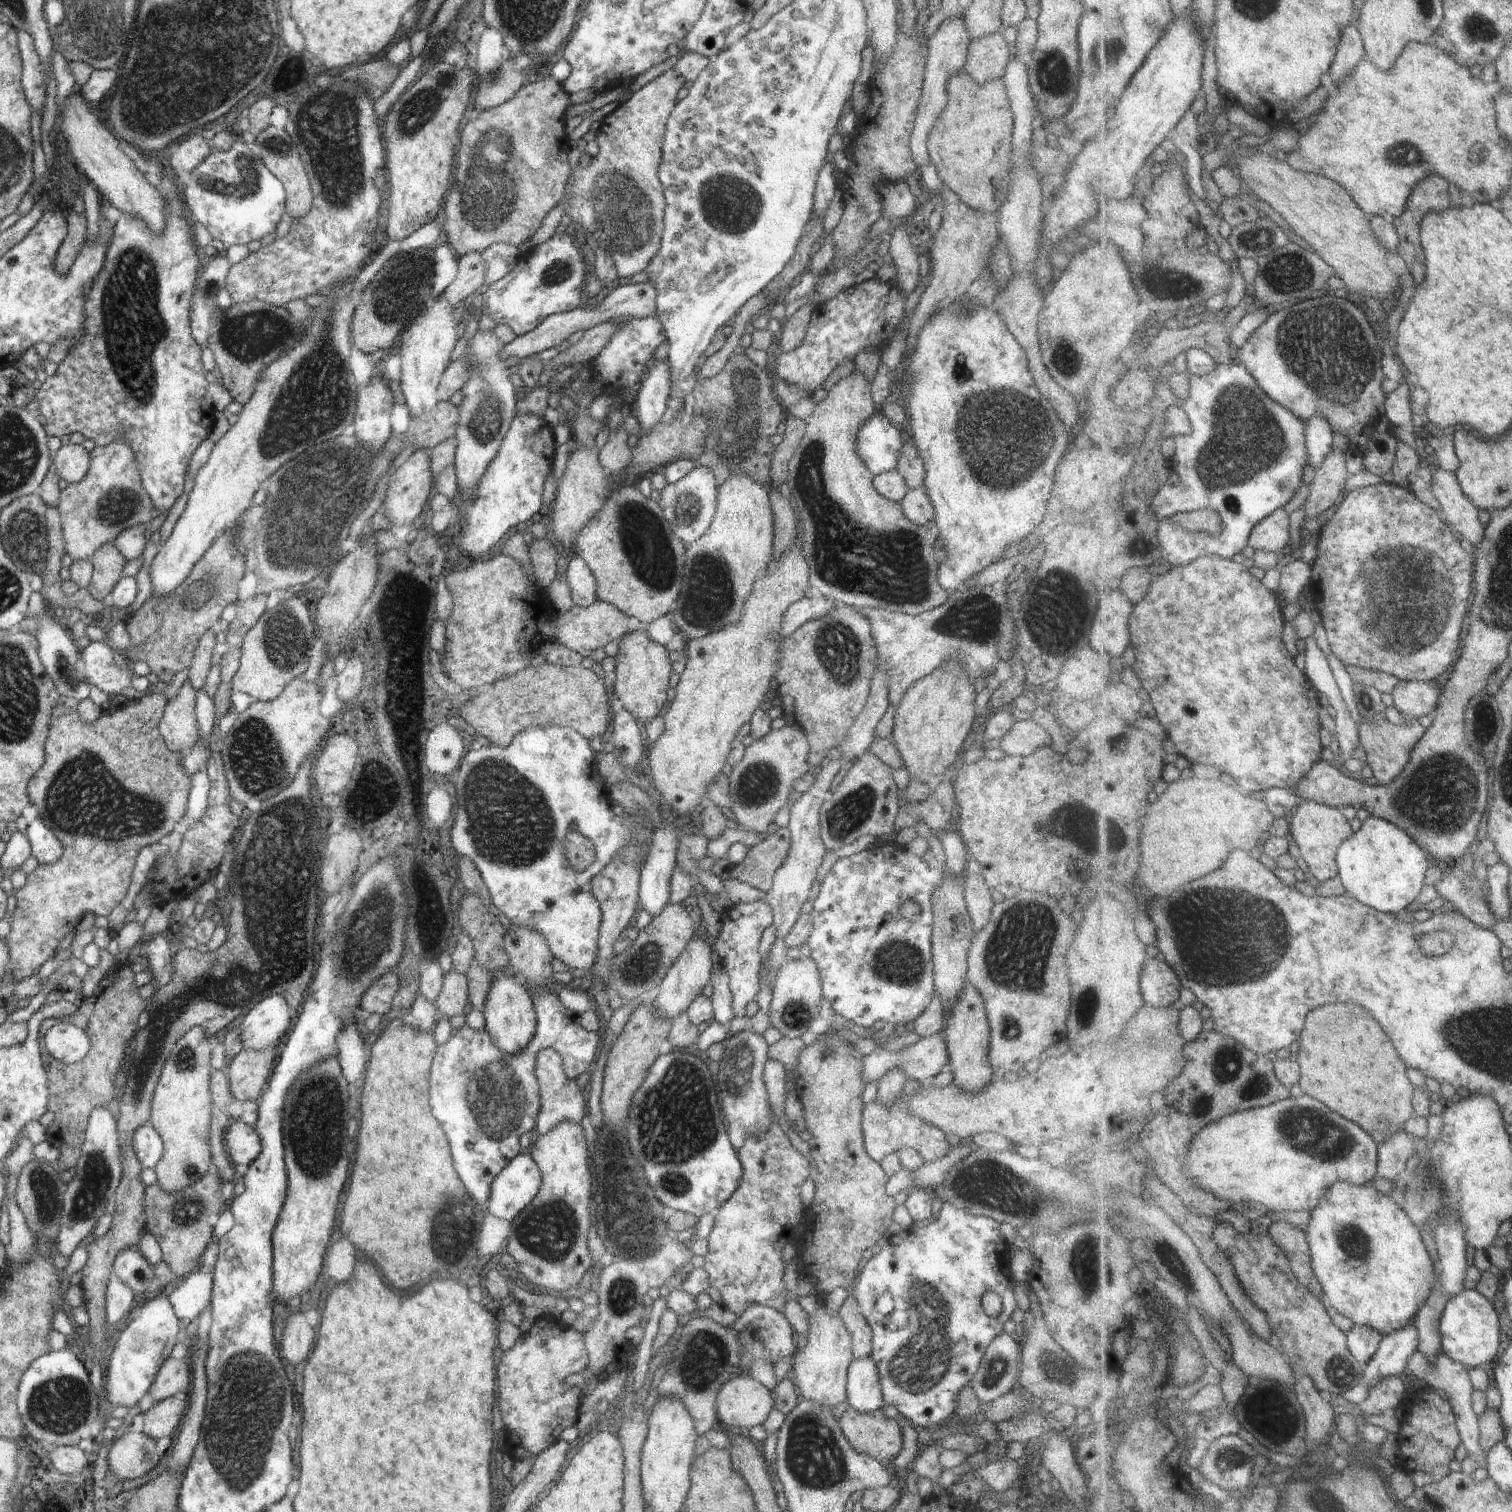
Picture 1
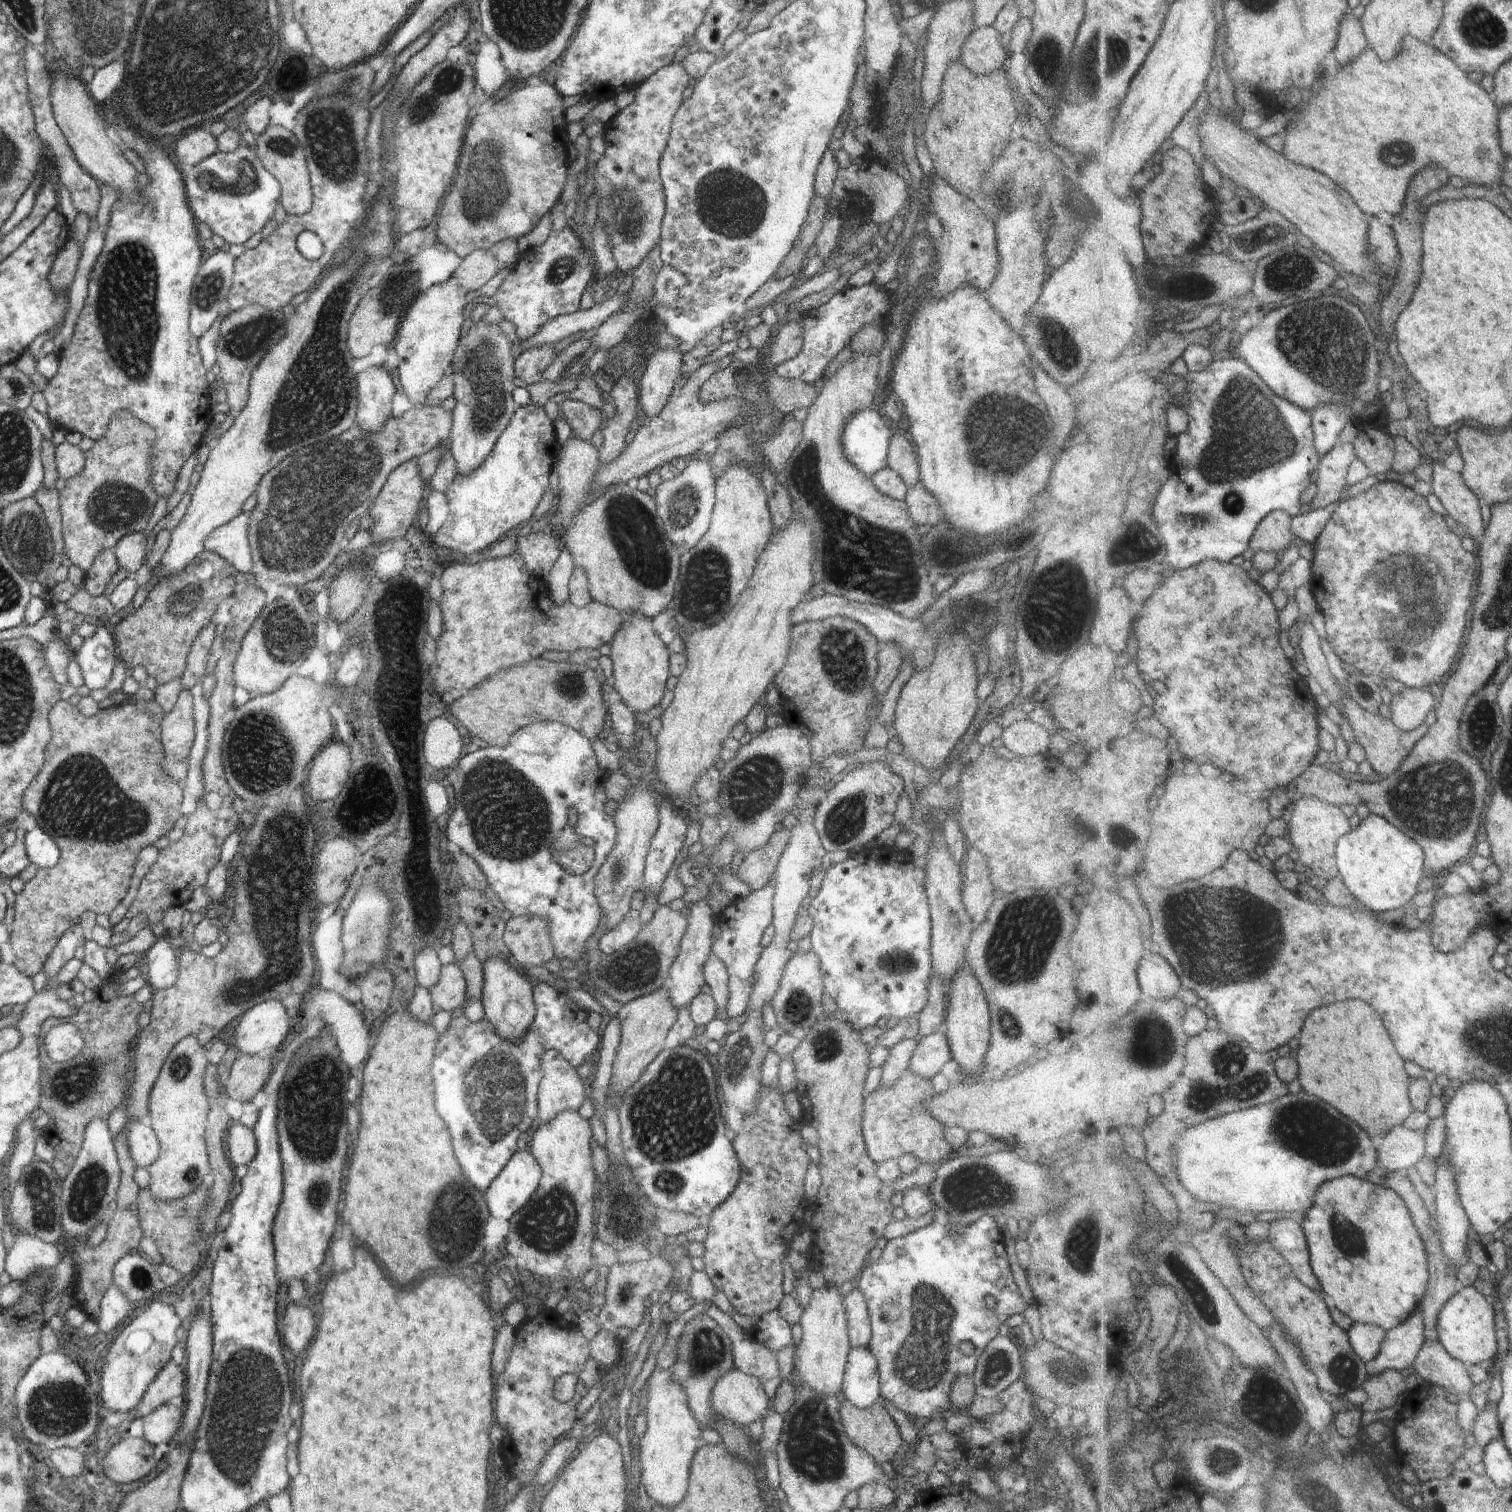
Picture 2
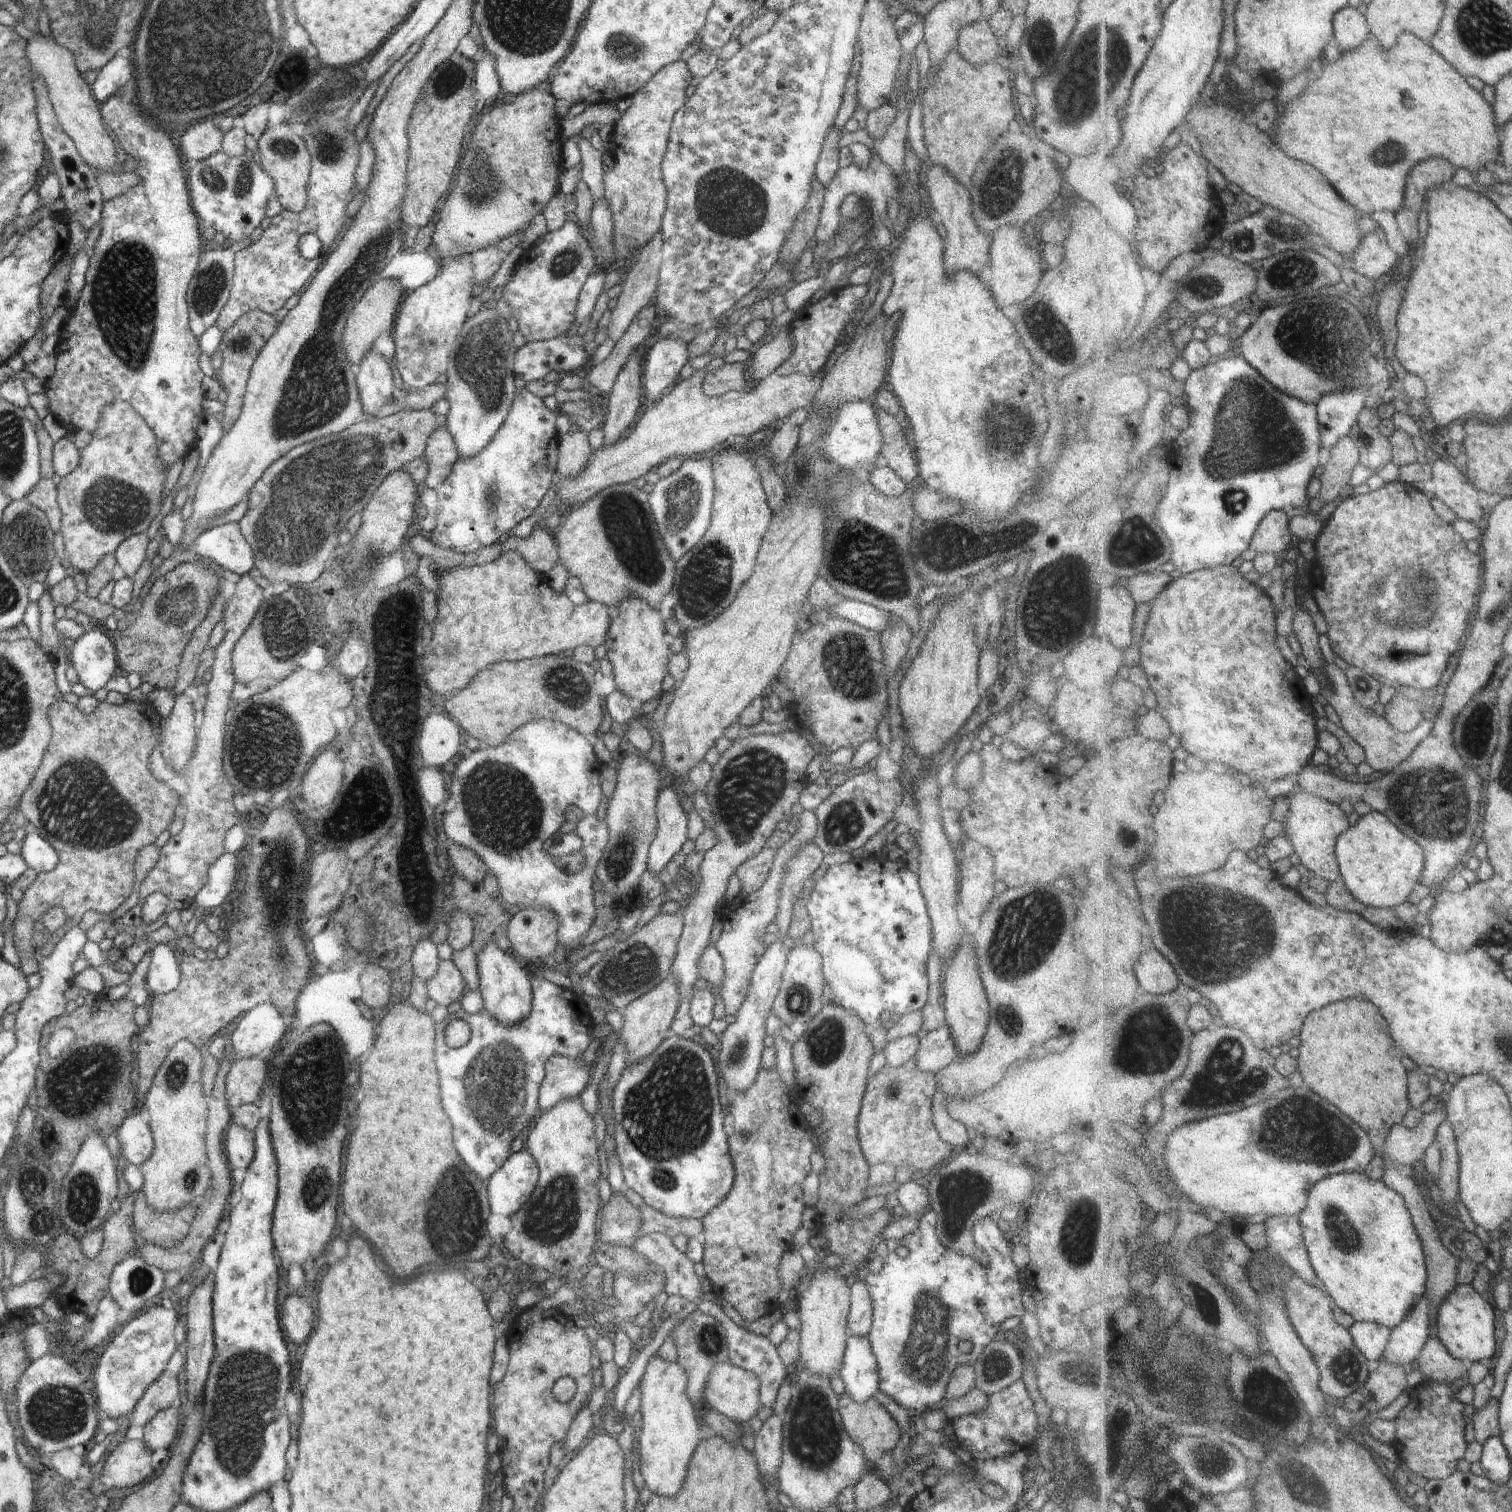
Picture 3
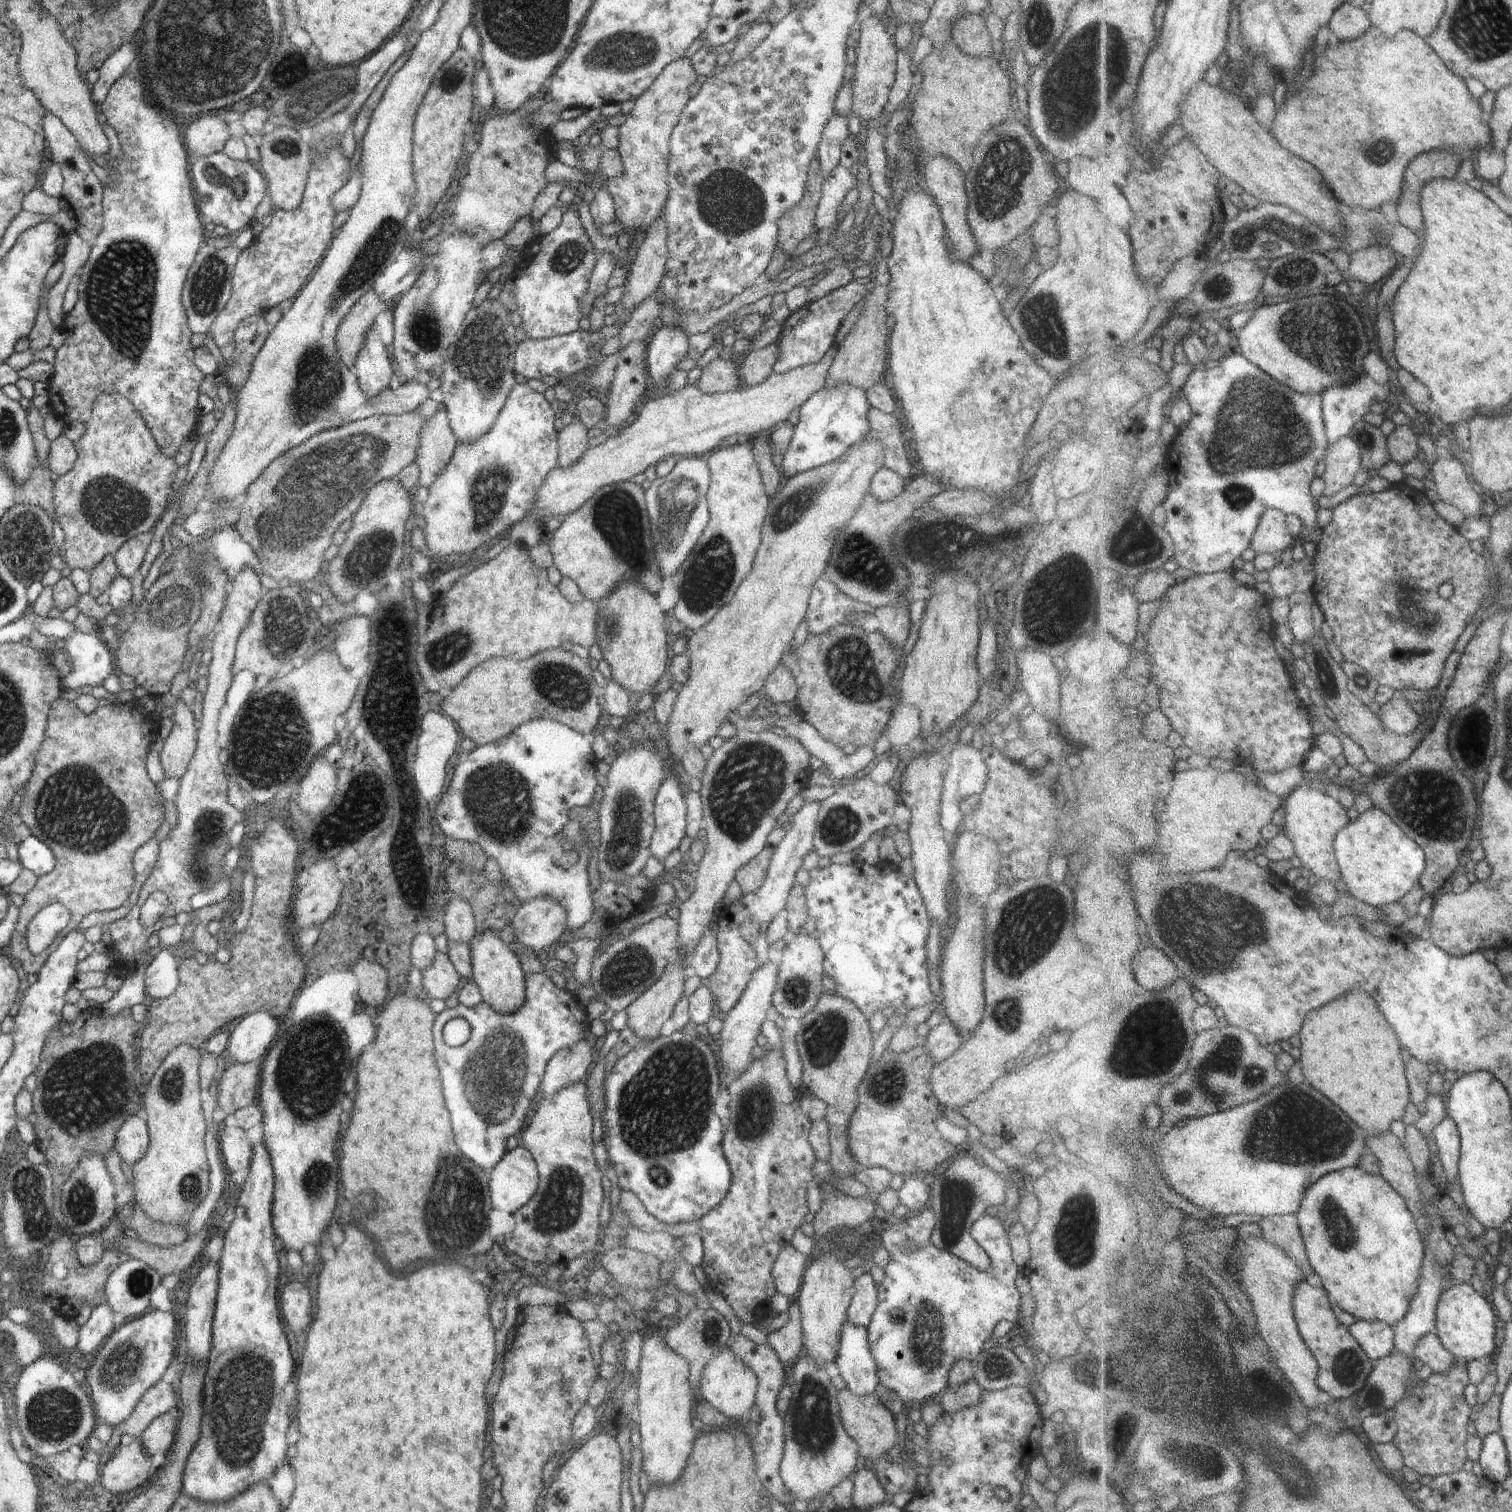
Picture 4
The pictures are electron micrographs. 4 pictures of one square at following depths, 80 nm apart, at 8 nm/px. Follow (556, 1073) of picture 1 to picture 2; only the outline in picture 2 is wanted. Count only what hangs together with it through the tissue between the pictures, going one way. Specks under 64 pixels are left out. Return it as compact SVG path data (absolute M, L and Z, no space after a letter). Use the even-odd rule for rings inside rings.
M556 1050L540 1056L542 1079L537 1093L540 1126L560 1116L560 1112L578 1112L585 1101L585 1086L576 1069Z

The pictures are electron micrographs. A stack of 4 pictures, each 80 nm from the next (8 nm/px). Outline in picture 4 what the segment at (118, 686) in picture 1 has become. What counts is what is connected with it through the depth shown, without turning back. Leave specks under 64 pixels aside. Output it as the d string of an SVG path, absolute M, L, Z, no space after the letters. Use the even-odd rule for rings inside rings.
M98 628L89 634L74 631L64 639L64 642L65 648L63 651L68 656L72 667L72 671L63 677L62 686L64 689L83 688L84 690L90 690L93 686L102 685L112 672L117 673L113 651L106 646Z

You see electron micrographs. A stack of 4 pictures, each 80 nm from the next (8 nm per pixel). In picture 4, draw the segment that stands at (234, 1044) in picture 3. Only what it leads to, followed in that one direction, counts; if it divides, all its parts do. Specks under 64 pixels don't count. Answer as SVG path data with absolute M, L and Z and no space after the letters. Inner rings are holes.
M266 1011L246 1015L230 1033L224 1061L258 1063L278 1034L278 1023Z

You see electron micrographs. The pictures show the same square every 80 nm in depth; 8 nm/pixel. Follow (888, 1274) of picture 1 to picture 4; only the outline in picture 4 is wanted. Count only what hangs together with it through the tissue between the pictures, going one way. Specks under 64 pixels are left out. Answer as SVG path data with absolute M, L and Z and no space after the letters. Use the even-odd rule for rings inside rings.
M926 1206L919 1213L910 1214L899 1224L882 1226L875 1234L877 1242L888 1250L890 1262L886 1266L883 1281L877 1284L879 1301L870 1324L865 1328L869 1347L876 1361L879 1383L896 1392L904 1402L914 1402L914 1406L923 1404L929 1398L940 1397L944 1387L949 1385L947 1380L951 1364L958 1359L974 1362L998 1322L1008 1320L1018 1324L1022 1320L1021 1294L1014 1281L1020 1268L1013 1259L1007 1230L1002 1225L1002 1216L984 1214L972 1224L972 1238L984 1249L991 1262L989 1268L983 1271L932 1244L931 1234L936 1221L935 1212L930 1206ZM907 1240L916 1243L917 1249L908 1251ZM894 1308L900 1308L905 1313L900 1322L894 1322L891 1316Z

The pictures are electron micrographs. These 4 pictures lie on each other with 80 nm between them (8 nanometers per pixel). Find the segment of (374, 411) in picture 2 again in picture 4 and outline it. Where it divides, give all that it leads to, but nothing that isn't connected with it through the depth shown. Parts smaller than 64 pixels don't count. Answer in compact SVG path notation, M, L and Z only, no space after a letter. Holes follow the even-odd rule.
M376 326L370 327L353 364L359 387L366 396L376 396L391 387L395 365L389 357L388 348L382 342Z

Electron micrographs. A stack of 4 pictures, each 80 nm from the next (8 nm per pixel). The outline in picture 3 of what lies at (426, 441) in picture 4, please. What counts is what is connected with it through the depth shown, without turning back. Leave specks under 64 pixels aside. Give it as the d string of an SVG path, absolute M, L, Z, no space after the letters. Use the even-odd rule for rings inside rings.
M440 427L427 438L422 458L427 464L427 475L422 487L436 488L452 472L458 458L457 448L447 427Z

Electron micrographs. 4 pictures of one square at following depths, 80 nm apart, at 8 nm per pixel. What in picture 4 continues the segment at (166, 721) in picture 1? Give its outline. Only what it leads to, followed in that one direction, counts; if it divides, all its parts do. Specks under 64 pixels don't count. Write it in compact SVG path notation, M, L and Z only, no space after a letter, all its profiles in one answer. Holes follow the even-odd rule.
M178 700L173 707L175 708L171 718L173 729L169 737L164 740L160 760L165 778L180 780L196 750L198 725L190 707L182 700Z

